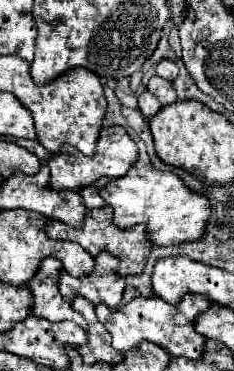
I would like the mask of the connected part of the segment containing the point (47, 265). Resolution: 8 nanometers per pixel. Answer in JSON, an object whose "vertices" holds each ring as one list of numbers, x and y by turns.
{"vertices":[[45,258,41,262,41,268,37,276,27,284,33,292,33,314,41,316,49,322,63,322,73,320,81,328,87,330,87,322,81,318,79,312,73,310,69,302,63,300,59,292,59,274,63,270,63,264,57,258]]}

